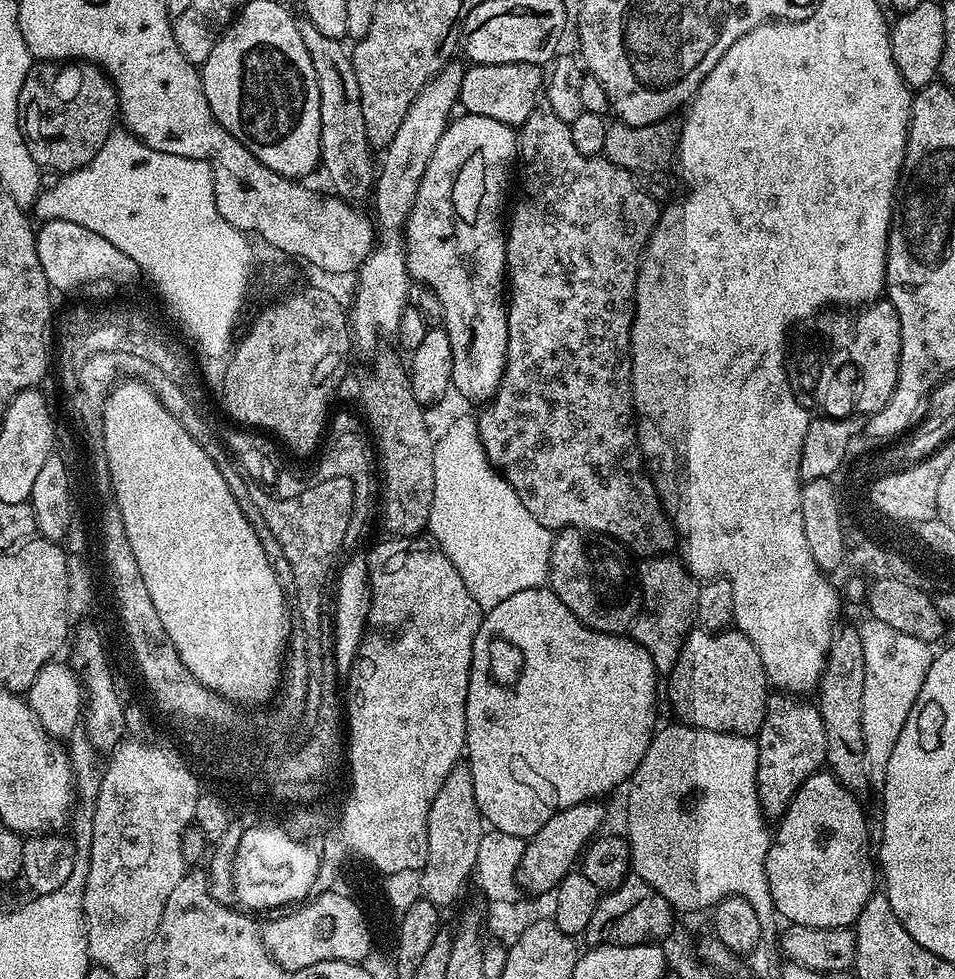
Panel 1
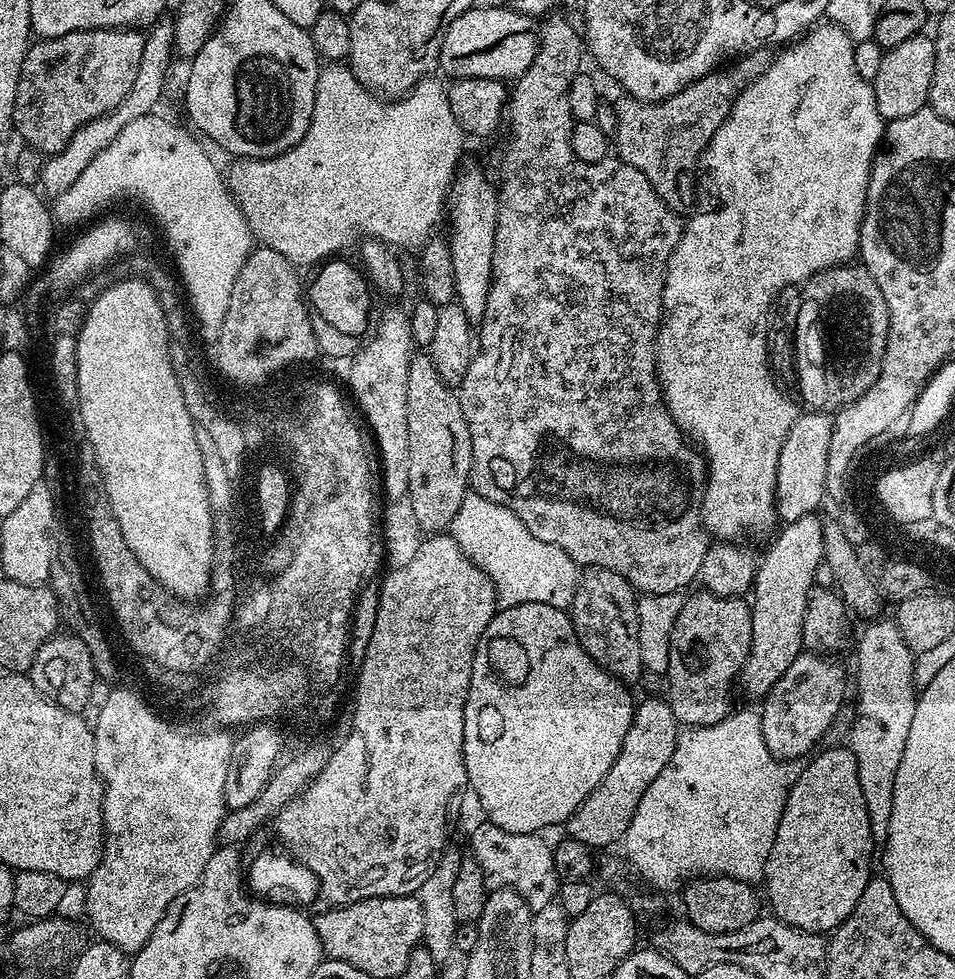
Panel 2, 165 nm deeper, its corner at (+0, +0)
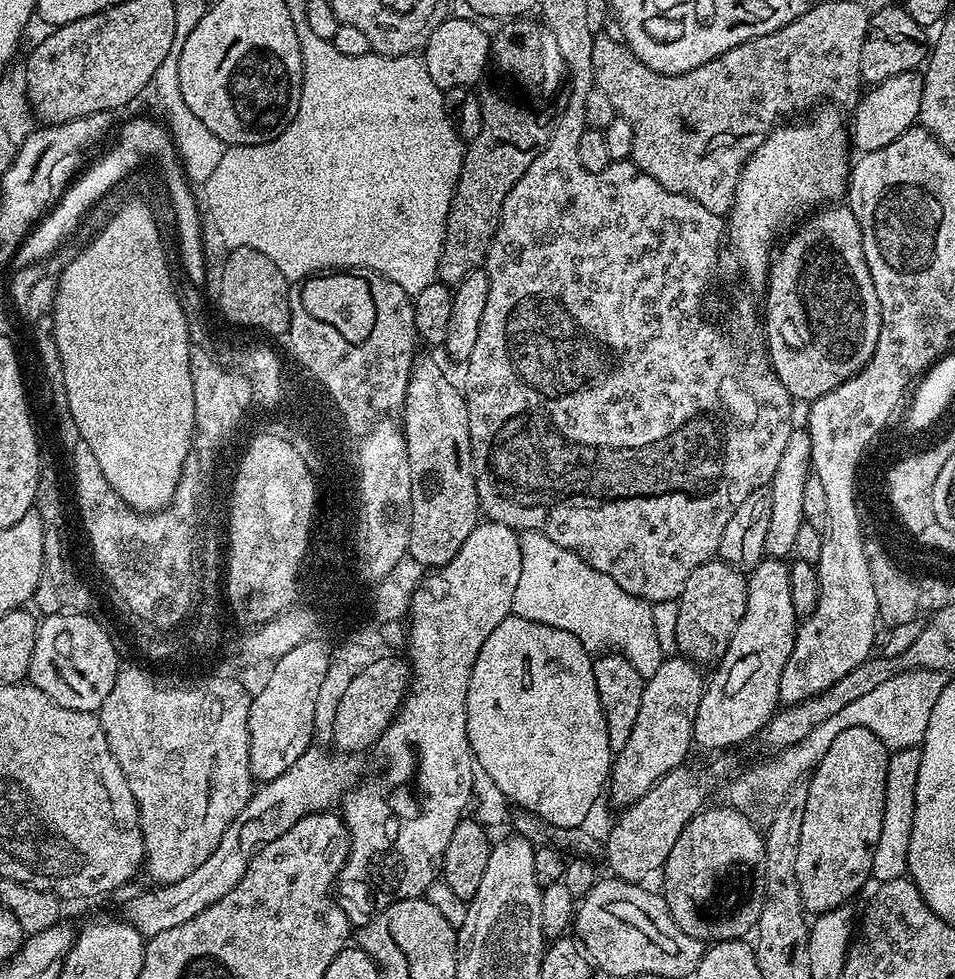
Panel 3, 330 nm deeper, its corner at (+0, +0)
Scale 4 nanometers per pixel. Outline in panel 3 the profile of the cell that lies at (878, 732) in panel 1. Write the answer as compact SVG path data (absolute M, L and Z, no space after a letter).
M897 748L889 755L886 766L886 794L882 810L882 834L872 851L871 879L879 883L902 879L908 871L910 830L914 826L914 786L920 765L919 748Z

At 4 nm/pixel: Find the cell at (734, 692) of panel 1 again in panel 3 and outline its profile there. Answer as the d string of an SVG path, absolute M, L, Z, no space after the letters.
M719 558L698 566L698 570L690 574L678 601L676 647L679 655L700 666L711 665L717 653L728 647L728 639L734 634L738 622L742 622L742 614L746 614L747 597L748 582L741 569Z

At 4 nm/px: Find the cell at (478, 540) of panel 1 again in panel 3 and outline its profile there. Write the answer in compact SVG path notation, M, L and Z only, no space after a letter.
M520 532L522 550L522 578L518 578L518 590L514 590L512 615L530 622L542 622L546 626L558 626L566 634L574 634L589 654L619 653L638 670L642 677L649 677L658 670L666 654L658 646L658 634L654 634L652 605L639 600L634 594L626 594L614 578L594 570L578 554L550 542L537 532Z

